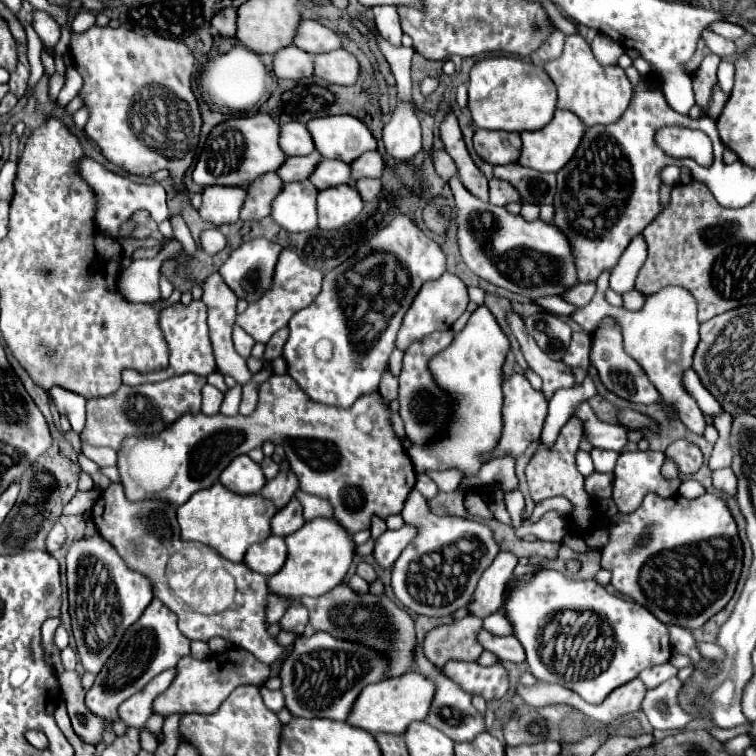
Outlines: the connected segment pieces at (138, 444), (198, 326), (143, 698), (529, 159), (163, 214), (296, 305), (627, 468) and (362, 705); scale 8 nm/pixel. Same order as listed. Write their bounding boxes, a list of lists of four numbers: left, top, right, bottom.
[[119,375,415,535],[123,301,217,385],[118,669,177,727],[519,111,587,173],[79,157,171,237],[237,249,323,343],[613,449,681,513],[349,669,435,733]]

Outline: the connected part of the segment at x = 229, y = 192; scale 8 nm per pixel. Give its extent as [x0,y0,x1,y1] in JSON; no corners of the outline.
[199,185,247,227]

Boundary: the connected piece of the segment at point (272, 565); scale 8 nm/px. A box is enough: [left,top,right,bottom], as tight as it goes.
[243,535,287,577]

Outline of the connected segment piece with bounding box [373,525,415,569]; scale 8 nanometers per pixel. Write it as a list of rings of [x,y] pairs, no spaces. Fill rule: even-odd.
[[[403,525],[397,531],[385,531],[375,541],[375,549],[373,549],[375,561],[383,569],[389,569],[397,561],[399,553],[407,547],[407,541],[411,541],[411,537],[415,537],[415,531],[411,529],[411,525]]]

